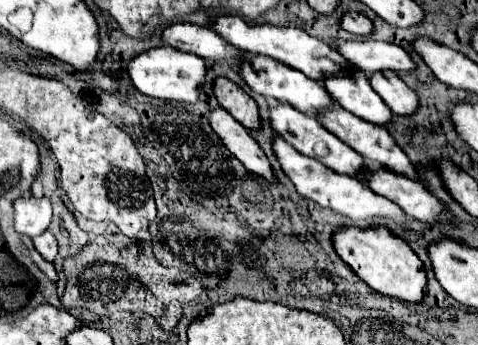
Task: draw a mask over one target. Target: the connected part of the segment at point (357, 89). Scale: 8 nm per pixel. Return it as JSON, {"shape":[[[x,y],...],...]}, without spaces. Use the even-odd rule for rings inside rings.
{"shape":[[[363,71],[345,73],[341,77],[331,77],[325,81],[325,89],[333,99],[353,115],[375,123],[375,125],[389,125],[393,121],[391,109],[383,103],[383,99],[373,91],[369,79]]]}

